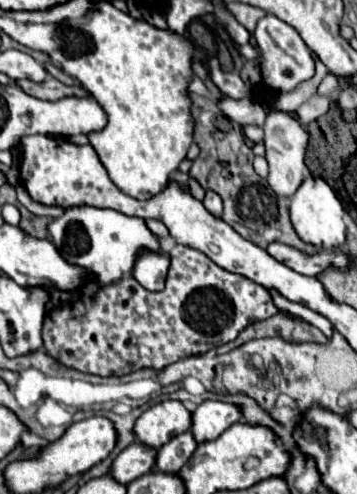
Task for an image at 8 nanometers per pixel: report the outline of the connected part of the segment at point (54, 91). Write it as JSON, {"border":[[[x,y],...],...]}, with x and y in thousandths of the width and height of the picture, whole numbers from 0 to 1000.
{"border":[[[132,156],[132,164],[120,168],[92,168],[92,164],[76,164],[76,160],[59,160],[48,164],[48,172],[87,196],[104,196],[104,200],[126,200],[126,204],[160,204],[171,196],[199,196],[199,192],[216,192],[216,196],[238,196],[244,184],[227,176],[227,172],[204,172],[204,176],[188,176],[176,172],[171,164],[160,164],[154,156]]]}

